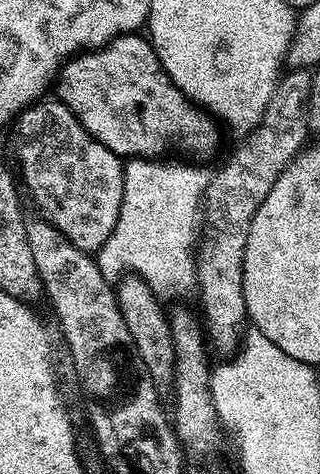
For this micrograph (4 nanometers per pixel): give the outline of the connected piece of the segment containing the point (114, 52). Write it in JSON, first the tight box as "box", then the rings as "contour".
{"box":[54,33,216,159],"contour":[[[125,33],[123,37],[116,37],[105,45],[103,49],[95,51],[84,51],[72,58],[72,60],[65,62],[61,68],[58,80],[54,85],[54,93],[61,105],[66,106],[72,114],[80,120],[80,126],[92,136],[98,143],[102,143],[110,151],[114,151],[121,159],[156,159],[171,147],[175,142],[180,142],[182,148],[188,153],[197,153],[200,157],[208,157],[216,149],[216,124],[209,116],[194,117],[187,109],[184,95],[168,80],[166,71],[160,66],[160,60],[156,57],[156,53],[152,50],[152,43],[147,36],[137,35],[136,33]]]}

